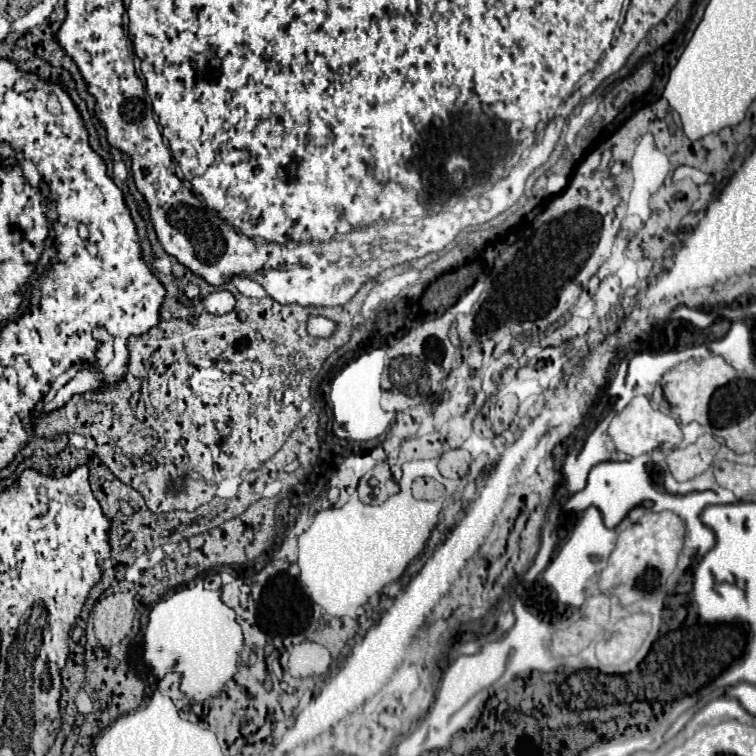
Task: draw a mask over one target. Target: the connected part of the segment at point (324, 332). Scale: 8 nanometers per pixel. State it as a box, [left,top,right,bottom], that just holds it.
[308,315,336,337]

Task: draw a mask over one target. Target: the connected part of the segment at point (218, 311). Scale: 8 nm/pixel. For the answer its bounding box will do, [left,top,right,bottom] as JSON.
[202,291,234,315]

